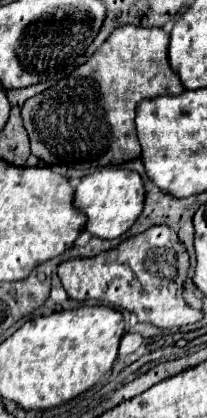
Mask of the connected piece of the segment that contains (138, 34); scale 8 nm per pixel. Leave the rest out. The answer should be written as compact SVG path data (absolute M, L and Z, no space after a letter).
M126 24L116 28L94 56L56 86L30 98L22 108L32 154L64 174L68 168L92 170L140 158L134 114L142 100L176 96L184 86L168 62L170 34L162 28Z

